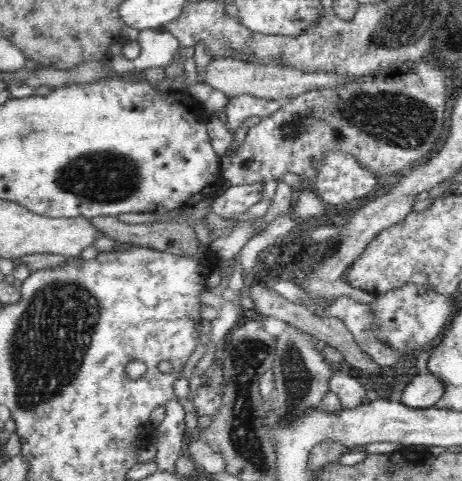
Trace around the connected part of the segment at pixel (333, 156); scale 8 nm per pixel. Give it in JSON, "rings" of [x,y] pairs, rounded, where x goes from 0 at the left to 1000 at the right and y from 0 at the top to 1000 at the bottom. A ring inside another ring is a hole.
{"rings":[[[714,316],[699,341],[686,347],[686,370],[673,387],[686,403],[706,418],[719,437],[736,428],[740,420],[753,422],[775,414],[792,414],[792,407],[814,391],[816,368],[805,366],[792,349],[784,349],[762,322],[745,316]]]}

